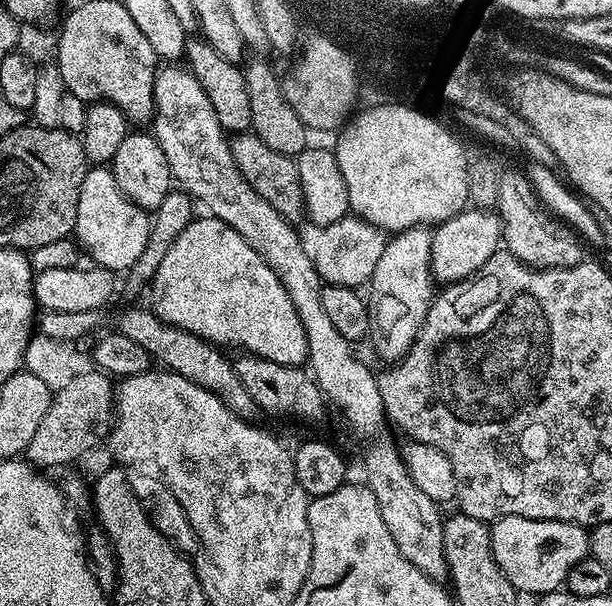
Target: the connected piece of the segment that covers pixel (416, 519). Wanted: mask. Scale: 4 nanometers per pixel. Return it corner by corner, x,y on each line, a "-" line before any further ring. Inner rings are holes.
168,63
157,70
152,120
152,134
165,152
175,184
188,197
197,202
200,200
211,216
234,227
234,231
238,231
250,247
264,256
274,275
278,275
282,287
286,287
286,295
290,295
302,319
308,340
307,364
316,384
325,398
344,412
345,419
356,428
357,435
368,440
368,446
364,449
364,469
368,472
366,484
374,499
378,499
382,521
386,523
390,535
394,535
398,551
402,551
402,555
406,555
406,559
410,559
410,563
414,563
414,567
421,569
427,577
447,578
444,521
436,510
439,509
437,502
418,488
414,479
410,479
401,450
398,445
396,449
391,441
393,430
384,416
377,374
371,373
367,363
352,354
353,346
345,337
338,335
338,327
330,323
330,315
326,315
326,310
322,308
320,276
312,262
309,246
306,241
304,245
303,239
296,234
297,226
274,211
274,207
270,207
270,203
266,203
266,199
262,199
250,183
246,183
242,171
236,166
226,131
218,123
218,115
214,115
214,107
210,107
206,91
202,91
202,83
198,83
191,68
180,67
179,64

